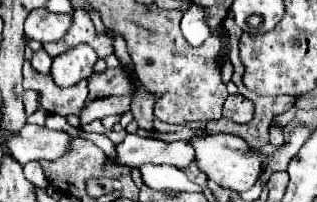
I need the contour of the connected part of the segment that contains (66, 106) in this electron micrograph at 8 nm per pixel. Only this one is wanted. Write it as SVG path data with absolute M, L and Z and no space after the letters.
M25 61L23 65L23 89L33 89L41 95L41 105L53 115L79 115L87 99L87 81L81 81L69 89L61 89L53 83L51 75L39 75Z

